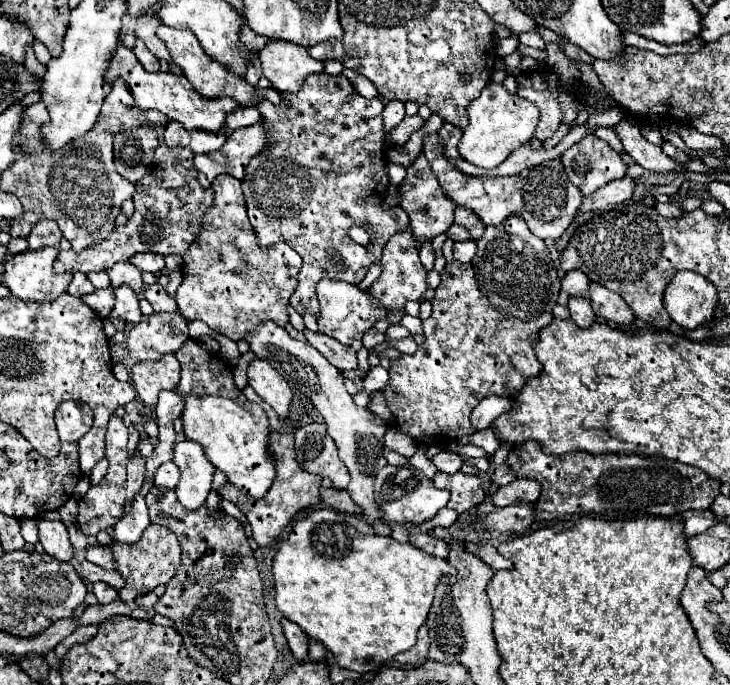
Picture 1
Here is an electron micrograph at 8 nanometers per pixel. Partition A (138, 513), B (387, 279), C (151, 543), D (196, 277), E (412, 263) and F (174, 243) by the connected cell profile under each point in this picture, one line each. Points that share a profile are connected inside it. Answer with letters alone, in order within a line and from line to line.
A
B E
C
D
F

